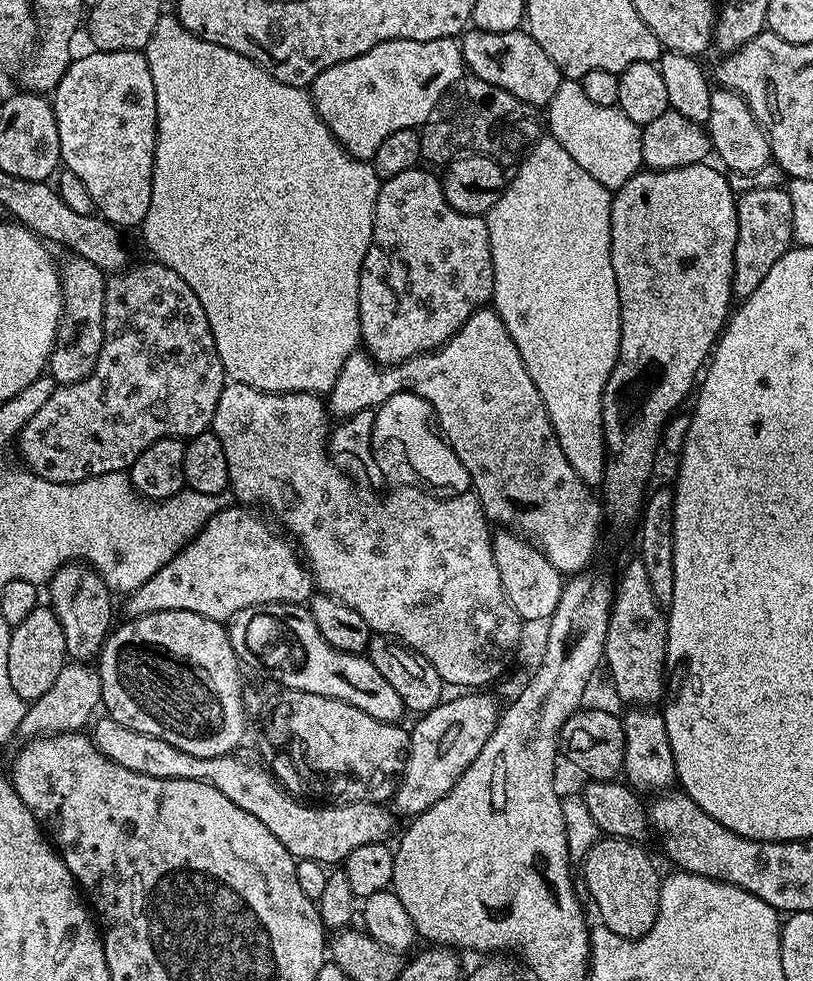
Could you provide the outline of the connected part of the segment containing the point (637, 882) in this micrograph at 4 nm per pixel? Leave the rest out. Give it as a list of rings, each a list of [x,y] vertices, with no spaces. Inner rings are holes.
[[[602,838],[582,861],[584,884],[596,903],[599,923],[614,934],[635,938],[644,936],[654,926],[660,905],[661,873],[656,873],[652,860],[639,843],[619,838]]]

